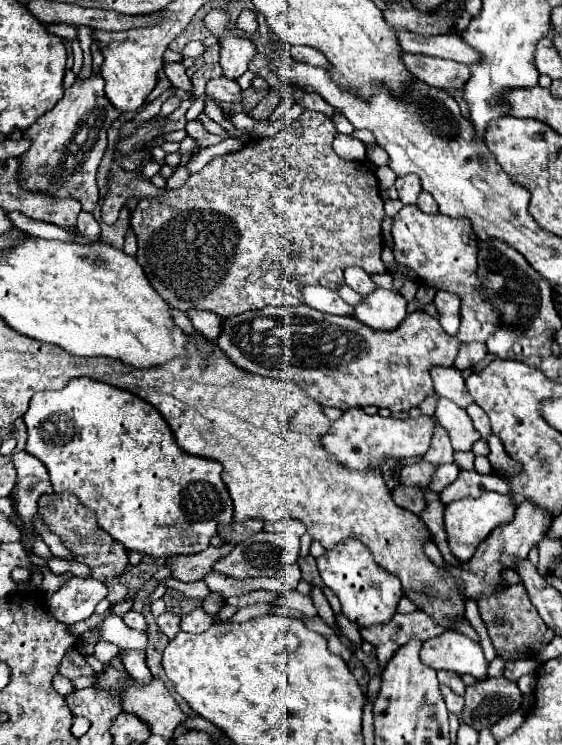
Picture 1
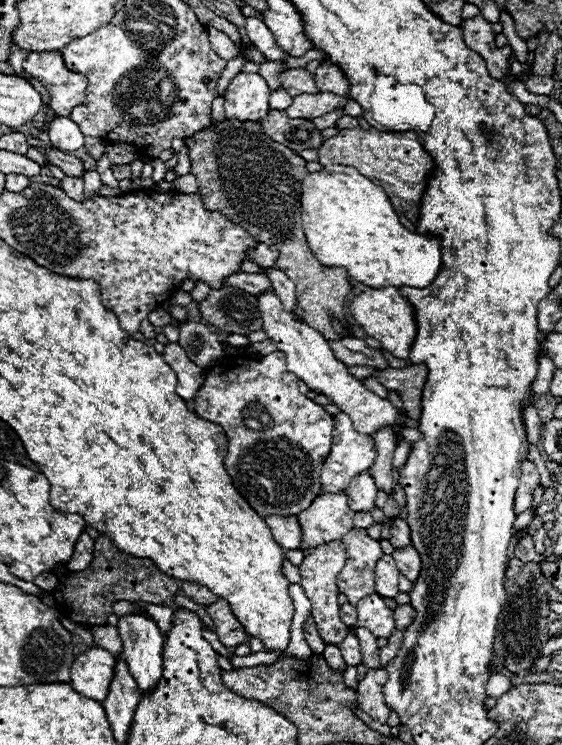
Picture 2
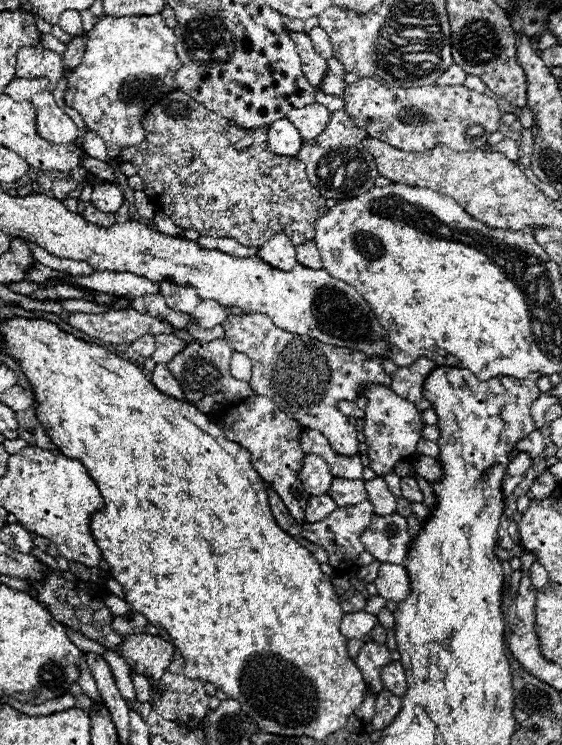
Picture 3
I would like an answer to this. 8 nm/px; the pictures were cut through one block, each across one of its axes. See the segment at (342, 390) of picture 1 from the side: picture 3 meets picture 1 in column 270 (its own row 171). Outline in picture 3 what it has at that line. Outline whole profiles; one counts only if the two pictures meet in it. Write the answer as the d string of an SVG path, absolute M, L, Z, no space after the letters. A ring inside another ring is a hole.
M340 110L332 112L328 128L316 140L302 144L302 150L298 152L296 158L306 164L308 180L314 188L318 188L322 198L350 200L374 188L374 180L380 174L374 164L374 158L364 150L362 138L368 138L368 134L352 124L346 110Z

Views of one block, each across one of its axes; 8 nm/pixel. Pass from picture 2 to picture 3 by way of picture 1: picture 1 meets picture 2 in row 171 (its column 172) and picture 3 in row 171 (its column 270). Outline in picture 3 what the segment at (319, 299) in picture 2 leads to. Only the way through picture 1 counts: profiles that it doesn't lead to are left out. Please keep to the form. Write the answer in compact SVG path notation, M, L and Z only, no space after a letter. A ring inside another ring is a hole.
M182 90L170 92L162 98L146 118L142 118L146 142L126 150L120 162L130 162L144 182L146 196L162 210L176 226L194 228L200 236L234 238L242 246L262 246L274 232L284 232L292 244L313 240L316 220L326 214L326 200L306 178L306 168L294 156L274 156L268 150L268 126L242 130L234 122L210 112L200 102Z

